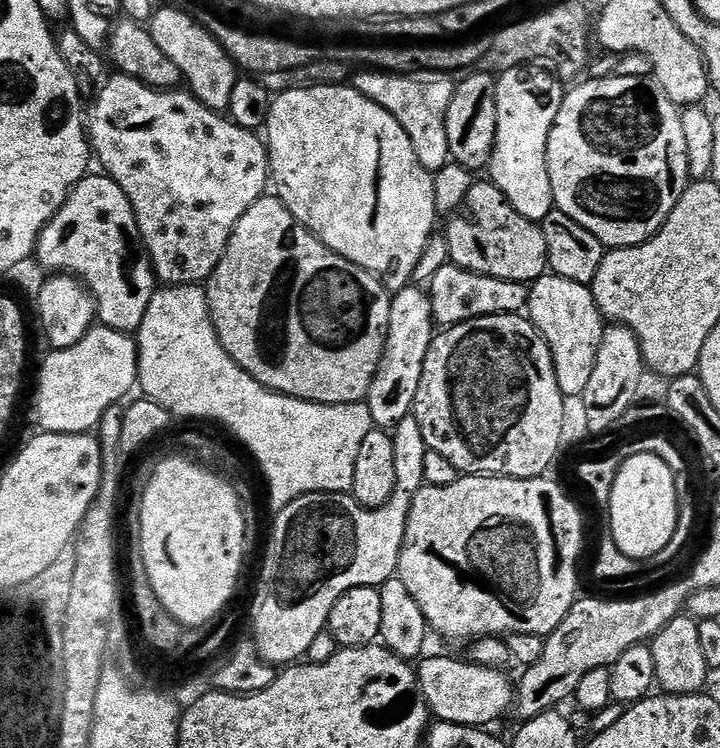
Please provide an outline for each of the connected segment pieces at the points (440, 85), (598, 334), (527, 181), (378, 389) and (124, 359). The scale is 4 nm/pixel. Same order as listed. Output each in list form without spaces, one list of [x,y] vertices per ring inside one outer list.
[[[360,70],[350,80],[351,87],[357,88],[370,102],[378,102],[406,130],[418,162],[427,172],[436,173],[450,163],[446,142],[446,110],[450,110],[457,81],[448,74],[401,74],[398,72],[378,72]]]
[[[545,274],[530,285],[526,315],[544,335],[552,352],[554,374],[564,397],[583,397],[594,370],[594,361],[598,358],[598,346],[602,346],[606,331],[606,321],[600,315],[591,287],[570,282],[570,278]]]
[[[519,64],[499,73],[497,86],[497,132],[490,163],[491,183],[506,194],[510,206],[522,218],[543,222],[554,210],[550,170],[546,162],[550,130],[562,110],[565,85],[546,68]]]
[[[409,286],[395,293],[390,306],[384,353],[366,397],[375,427],[392,430],[398,422],[402,422],[402,418],[412,415],[412,407],[418,398],[418,382],[422,382],[422,366],[426,366],[426,354],[432,345],[433,335],[432,300],[427,291],[420,286]]]
[[[94,326],[74,346],[49,353],[40,368],[40,385],[36,388],[36,420],[45,432],[91,433],[102,414],[137,387],[138,354],[135,339],[129,333]]]

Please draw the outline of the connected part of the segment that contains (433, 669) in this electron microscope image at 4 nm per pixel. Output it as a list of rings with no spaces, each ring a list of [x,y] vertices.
[[[432,656],[423,660],[418,664],[420,693],[437,721],[484,728],[511,709],[514,688],[501,669],[482,667],[468,660],[460,662],[452,656]]]

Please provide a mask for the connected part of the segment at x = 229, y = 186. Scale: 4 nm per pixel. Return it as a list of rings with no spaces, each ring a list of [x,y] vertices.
[[[112,74],[99,85],[100,93],[92,104],[92,112],[86,116],[86,131],[90,141],[91,151],[100,159],[103,171],[118,186],[122,186],[122,194],[130,202],[130,206],[136,215],[140,238],[144,241],[144,251],[148,253],[148,259],[152,262],[152,269],[156,272],[156,279],[161,285],[171,286],[174,284],[200,284],[207,281],[212,271],[218,266],[222,258],[225,246],[230,242],[234,226],[258,202],[260,197],[265,195],[270,188],[270,173],[268,171],[268,146],[263,139],[260,140],[255,131],[251,128],[240,128],[233,124],[231,119],[225,118],[221,113],[210,110],[198,102],[198,98],[187,90],[161,90],[151,88],[134,78],[123,74]]]

